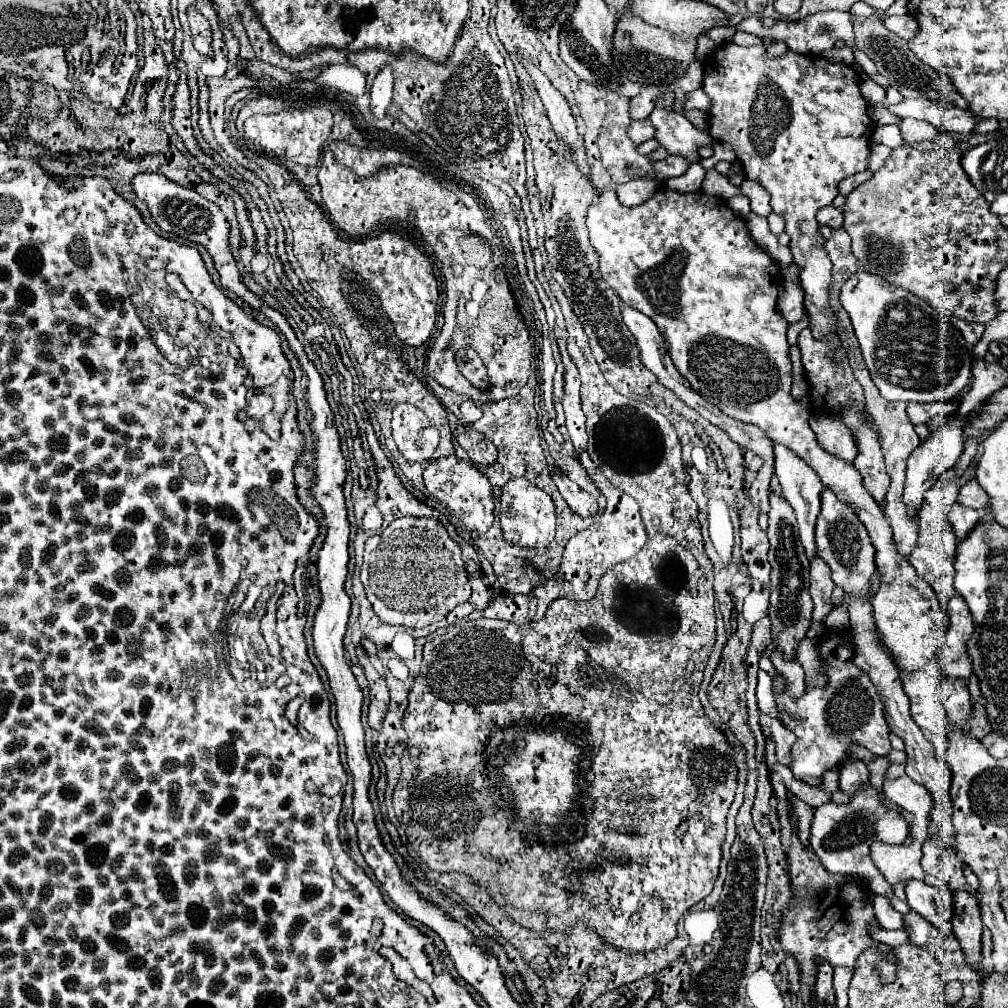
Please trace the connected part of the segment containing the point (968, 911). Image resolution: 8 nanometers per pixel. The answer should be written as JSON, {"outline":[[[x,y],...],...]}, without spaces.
{"outline":[[[953,890],[953,900],[955,900],[955,914],[953,914],[953,932],[961,942],[961,948],[967,956],[967,964],[981,972],[981,932],[983,932],[983,922],[981,922],[981,912],[979,912],[979,902],[973,894],[967,890]]]}

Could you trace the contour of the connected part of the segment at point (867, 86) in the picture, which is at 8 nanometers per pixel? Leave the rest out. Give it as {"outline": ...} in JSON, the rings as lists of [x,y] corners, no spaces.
{"outline":[[[865,76],[863,80],[861,80],[861,94],[863,94],[863,98],[869,102],[869,104],[873,104],[873,102],[885,102],[885,88],[883,86],[879,86],[879,84],[875,84],[869,76]]]}

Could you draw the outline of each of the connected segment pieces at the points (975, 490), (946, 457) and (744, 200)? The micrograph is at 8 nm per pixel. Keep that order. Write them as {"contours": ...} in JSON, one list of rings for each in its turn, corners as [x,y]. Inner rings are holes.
{"contours":[[[[969,480],[963,488],[961,488],[961,492],[959,492],[959,498],[957,498],[957,502],[961,504],[961,506],[969,506],[969,508],[973,508],[973,510],[977,510],[977,512],[985,512],[987,510],[987,494],[983,492],[983,488],[977,484],[977,480]]],[[[953,416],[949,422],[945,422],[945,426],[939,432],[931,434],[925,442],[921,442],[921,446],[909,456],[907,480],[905,480],[905,490],[903,490],[903,504],[905,504],[909,518],[915,518],[919,514],[925,490],[929,490],[943,472],[947,472],[949,468],[955,468],[959,456],[963,454],[963,424],[965,424],[965,420],[967,418]]],[[[735,196],[735,198],[727,200],[727,204],[729,204],[729,208],[731,208],[735,214],[739,214],[741,218],[749,212],[749,198],[747,198],[747,196]]]]}

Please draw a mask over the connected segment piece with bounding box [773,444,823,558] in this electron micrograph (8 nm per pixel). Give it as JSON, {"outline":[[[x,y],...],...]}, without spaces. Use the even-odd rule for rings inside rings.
{"outline":[[[773,444],[775,450],[775,474],[779,478],[779,486],[781,492],[785,496],[785,500],[791,504],[795,516],[797,516],[797,524],[799,524],[799,534],[801,534],[801,542],[805,546],[807,556],[815,556],[817,554],[817,546],[815,546],[815,520],[821,508],[821,490],[823,484],[819,480],[819,476],[815,474],[815,470],[811,470],[811,466],[807,466],[797,454],[791,454],[791,450],[787,450],[787,446],[779,446]]]}

